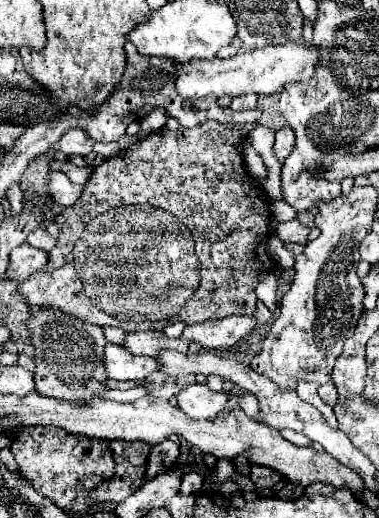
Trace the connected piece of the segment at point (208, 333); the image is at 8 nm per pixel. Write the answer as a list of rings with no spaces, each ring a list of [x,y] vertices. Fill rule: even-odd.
[[[228,316],[212,322],[186,326],[180,338],[188,342],[200,342],[206,350],[218,350],[234,346],[240,338],[250,334],[254,324],[256,322],[252,316]]]

